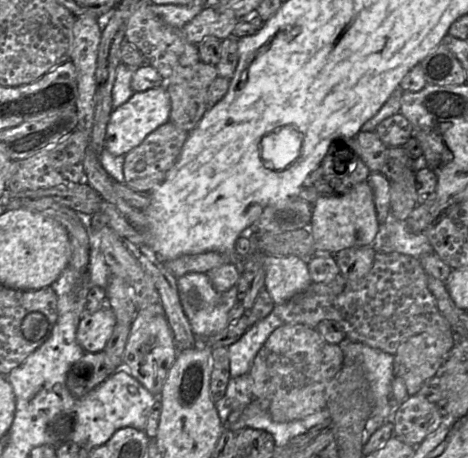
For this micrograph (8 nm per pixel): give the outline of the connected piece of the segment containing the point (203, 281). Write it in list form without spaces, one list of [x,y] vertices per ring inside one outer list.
[[[188,273],[177,279],[181,305],[196,337],[207,338],[222,331],[229,324],[228,314],[237,300],[237,282],[228,291],[215,289],[207,273]]]

